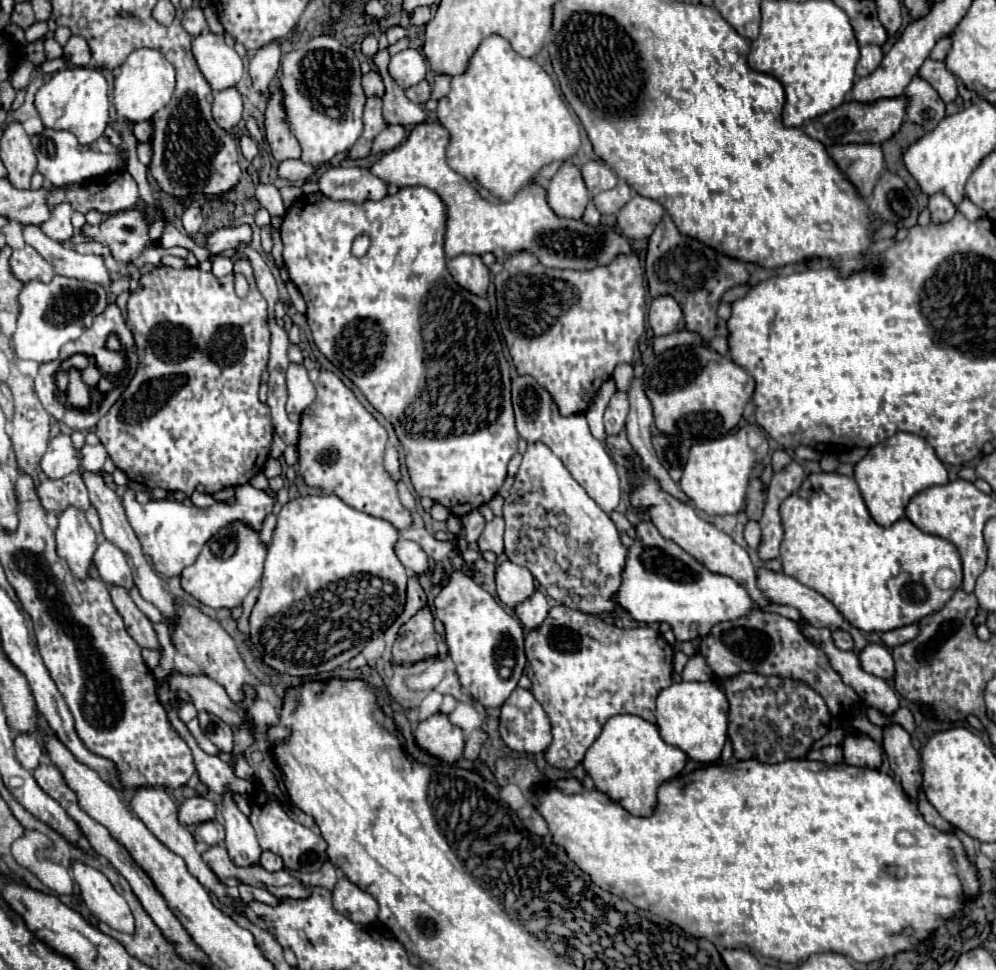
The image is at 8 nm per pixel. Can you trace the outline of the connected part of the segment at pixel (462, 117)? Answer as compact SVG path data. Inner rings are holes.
M487 36L473 52L463 74L453 76L451 90L439 100L439 122L449 130L449 164L463 174L483 198L491 202L511 200L521 186L537 178L537 170L555 160L569 160L577 154L581 138L579 124L559 96L551 76L533 60L519 56L503 36Z

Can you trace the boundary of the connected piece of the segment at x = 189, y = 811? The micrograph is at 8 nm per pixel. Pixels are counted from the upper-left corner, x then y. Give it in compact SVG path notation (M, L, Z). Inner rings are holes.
M193 796L179 806L179 820L183 824L209 822L215 820L215 816L217 816L217 804L203 796Z

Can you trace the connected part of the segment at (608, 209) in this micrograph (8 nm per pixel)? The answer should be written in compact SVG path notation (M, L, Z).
M619 180L615 188L599 192L593 202L601 214L615 214L631 200L631 188L625 180Z

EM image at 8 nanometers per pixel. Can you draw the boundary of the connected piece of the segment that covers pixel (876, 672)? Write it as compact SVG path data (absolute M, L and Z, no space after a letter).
M869 642L867 648L863 648L863 652L857 652L857 656L865 672L883 680L891 680L895 676L895 664L893 664L891 652L885 646Z

